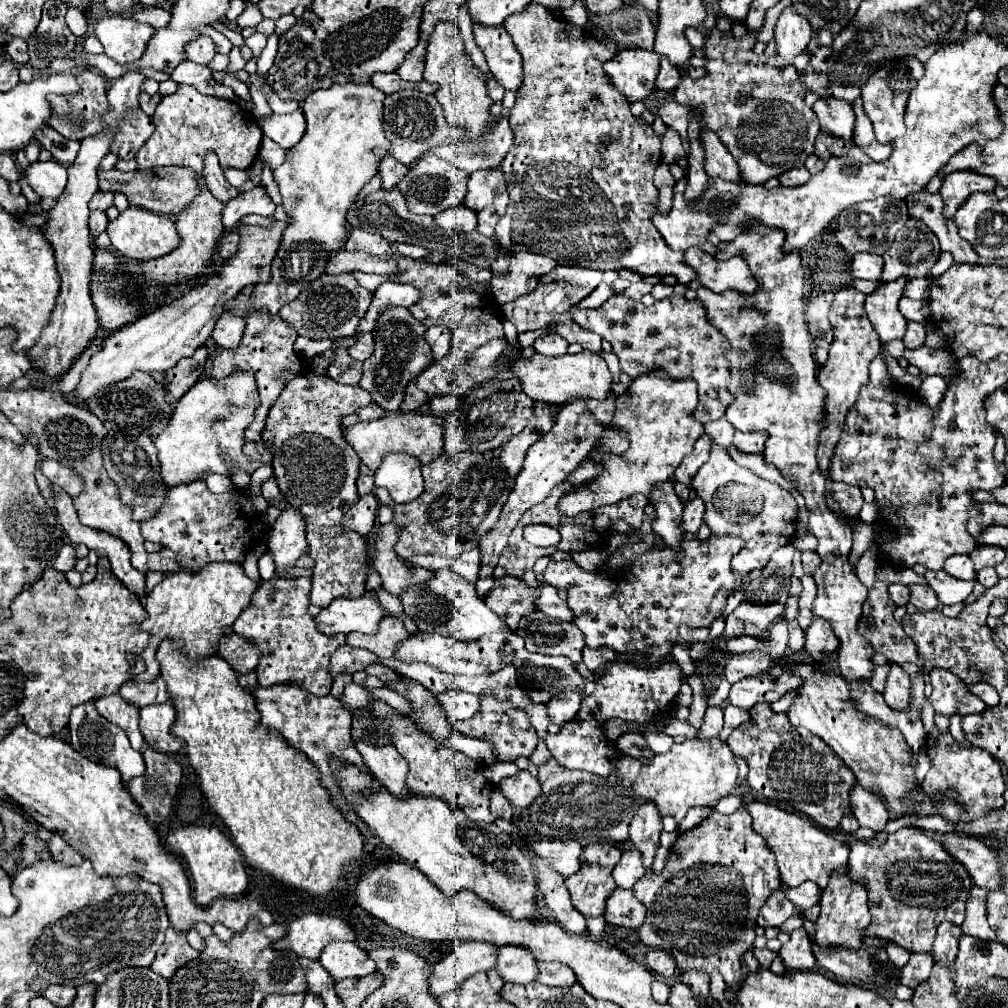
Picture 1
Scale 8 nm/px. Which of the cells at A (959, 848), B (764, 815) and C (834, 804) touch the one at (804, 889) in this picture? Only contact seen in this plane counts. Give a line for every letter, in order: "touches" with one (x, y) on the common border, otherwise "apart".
A: apart
B: touches (806, 881)
C: apart

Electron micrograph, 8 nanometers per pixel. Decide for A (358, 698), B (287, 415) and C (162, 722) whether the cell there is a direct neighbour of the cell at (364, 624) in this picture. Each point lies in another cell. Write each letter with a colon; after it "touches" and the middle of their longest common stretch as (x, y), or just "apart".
A: apart
B: touches (344, 597)
C: apart

